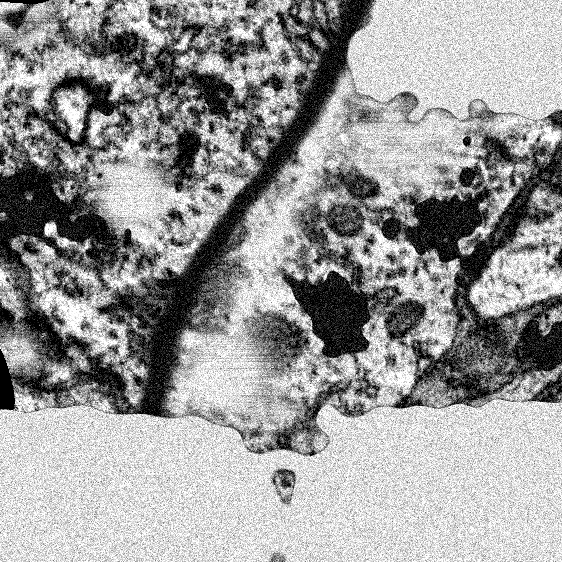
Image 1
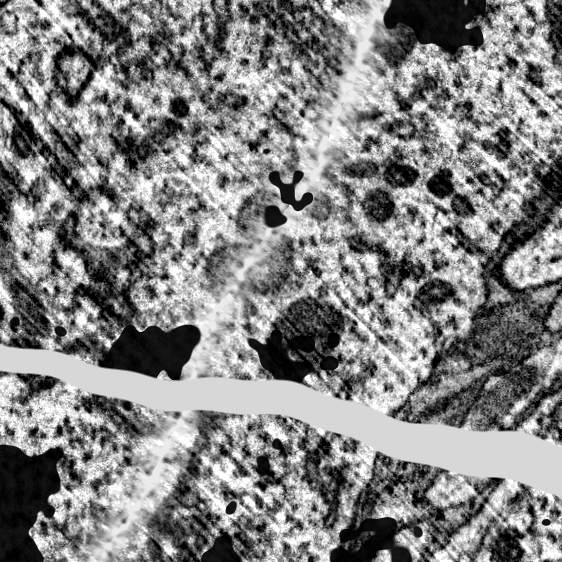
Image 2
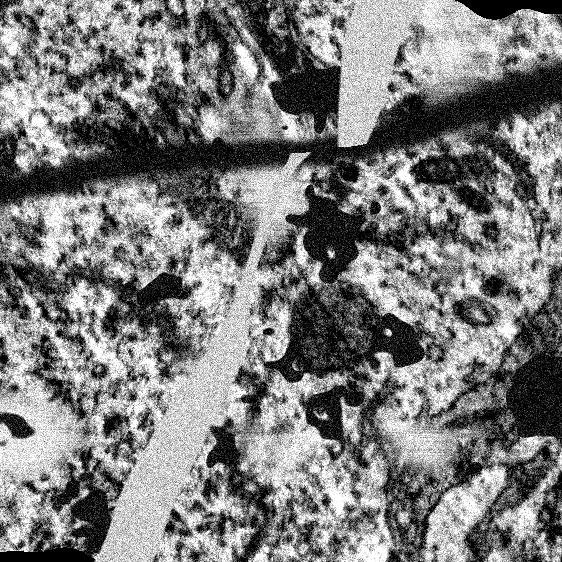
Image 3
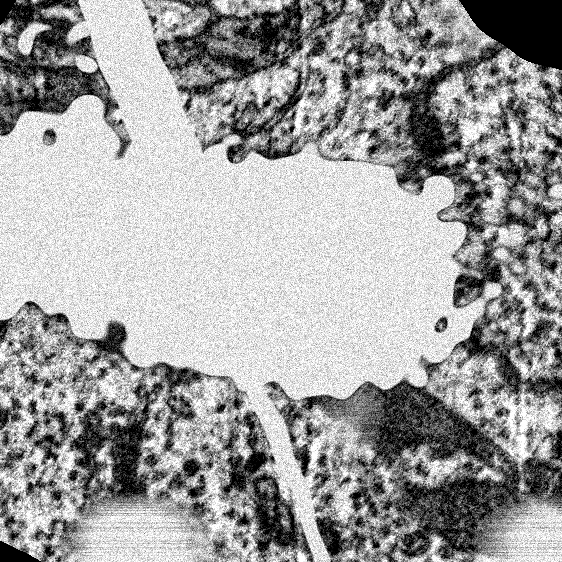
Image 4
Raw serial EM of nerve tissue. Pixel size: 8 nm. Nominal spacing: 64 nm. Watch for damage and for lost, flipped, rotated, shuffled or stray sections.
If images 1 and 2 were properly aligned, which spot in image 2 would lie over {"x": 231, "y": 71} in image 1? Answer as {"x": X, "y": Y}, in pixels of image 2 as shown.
{"x": 217, "y": 41}

